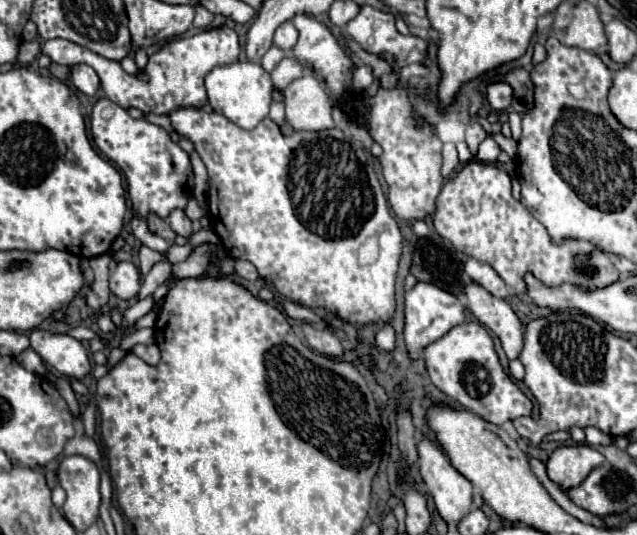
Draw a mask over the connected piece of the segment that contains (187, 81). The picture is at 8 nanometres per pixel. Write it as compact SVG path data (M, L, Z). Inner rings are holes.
M218 27L208 29L202 33L196 33L192 37L182 37L166 43L160 51L156 51L150 59L144 71L150 75L150 83L134 83L134 75L128 75L118 61L100 57L86 47L80 47L66 39L50 39L44 41L42 53L48 55L52 61L60 65L78 65L86 63L90 65L100 81L104 81L104 93L110 101L120 103L120 107L136 107L142 113L156 113L156 115L168 115L174 109L180 107L204 107L208 103L206 89L204 89L204 77L216 67L216 57L226 57L226 51L234 53L236 45L236 31L230 27Z

